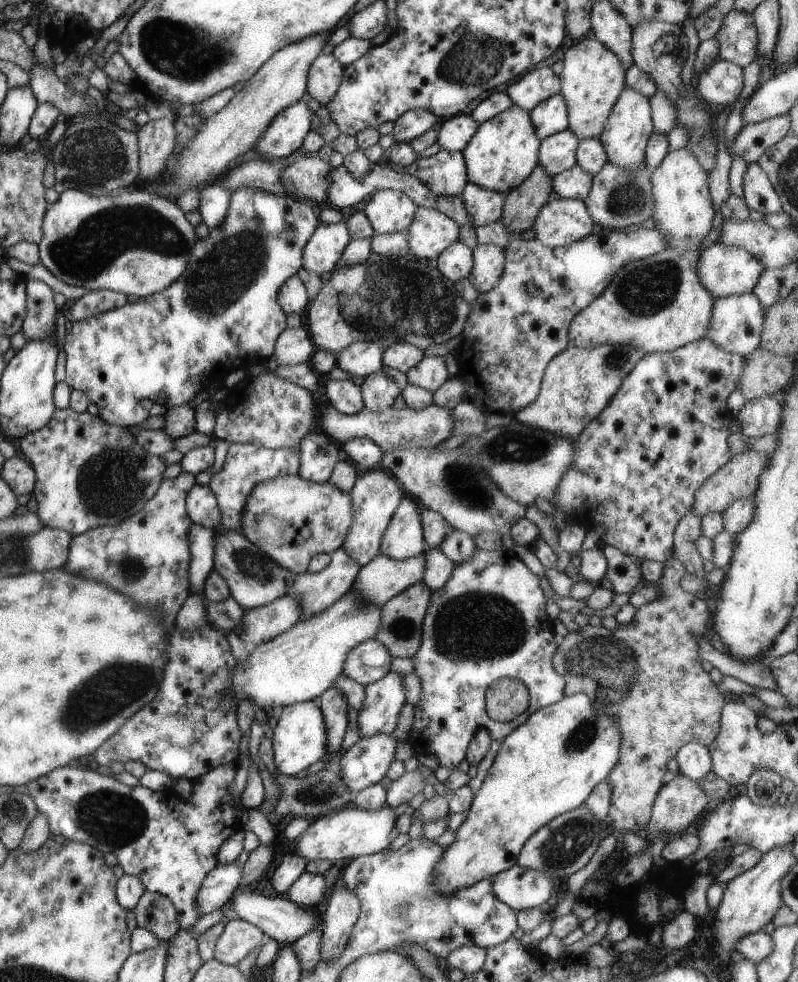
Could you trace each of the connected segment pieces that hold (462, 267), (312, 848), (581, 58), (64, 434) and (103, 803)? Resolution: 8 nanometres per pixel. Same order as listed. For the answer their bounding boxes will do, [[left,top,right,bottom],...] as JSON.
[[437,240,473,283],[295,804,397,865],[559,35,626,141],[18,406,167,537],[27,762,241,931]]

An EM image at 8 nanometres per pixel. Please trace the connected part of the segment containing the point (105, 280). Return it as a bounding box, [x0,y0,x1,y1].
[38,189,198,298]

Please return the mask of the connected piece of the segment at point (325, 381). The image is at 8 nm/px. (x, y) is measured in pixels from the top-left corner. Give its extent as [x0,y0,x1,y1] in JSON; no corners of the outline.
[320,377,365,415]

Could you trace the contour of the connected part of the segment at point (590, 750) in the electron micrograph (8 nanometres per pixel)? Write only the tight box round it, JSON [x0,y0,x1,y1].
[433,695,621,895]

